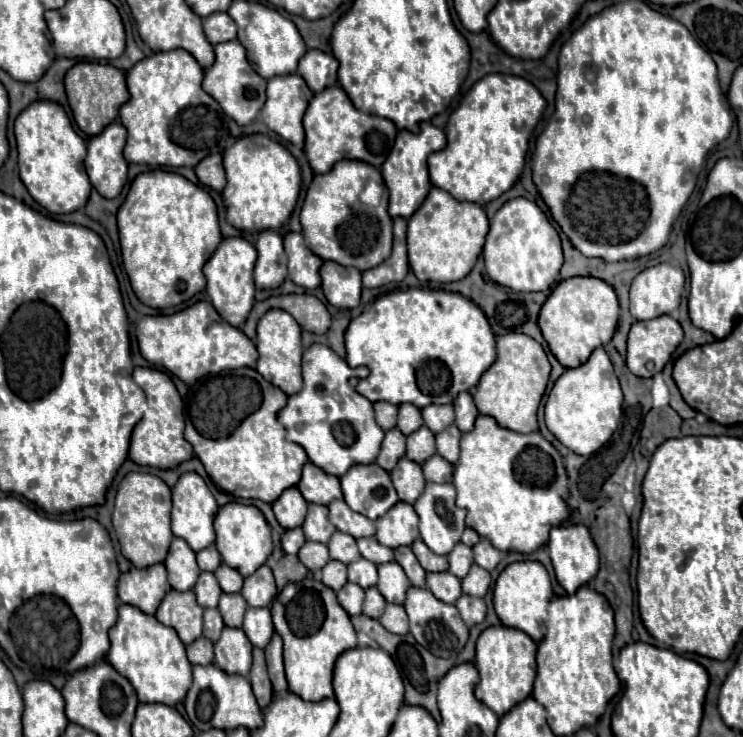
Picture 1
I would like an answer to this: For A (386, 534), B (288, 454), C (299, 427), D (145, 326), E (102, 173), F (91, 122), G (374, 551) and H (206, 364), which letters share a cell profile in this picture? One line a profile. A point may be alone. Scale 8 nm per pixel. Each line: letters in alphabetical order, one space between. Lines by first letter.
A
B
C
D H
E
F
G

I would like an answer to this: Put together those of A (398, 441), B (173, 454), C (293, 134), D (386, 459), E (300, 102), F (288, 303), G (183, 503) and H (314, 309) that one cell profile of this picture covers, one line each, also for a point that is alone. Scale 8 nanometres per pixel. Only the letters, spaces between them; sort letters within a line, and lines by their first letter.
A D
B
C E
F H
G

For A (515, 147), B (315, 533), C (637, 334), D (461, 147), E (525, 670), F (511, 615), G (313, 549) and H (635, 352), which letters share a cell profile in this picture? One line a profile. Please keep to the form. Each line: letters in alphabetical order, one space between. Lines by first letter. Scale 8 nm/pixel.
A D
B
C H
E
F
G

